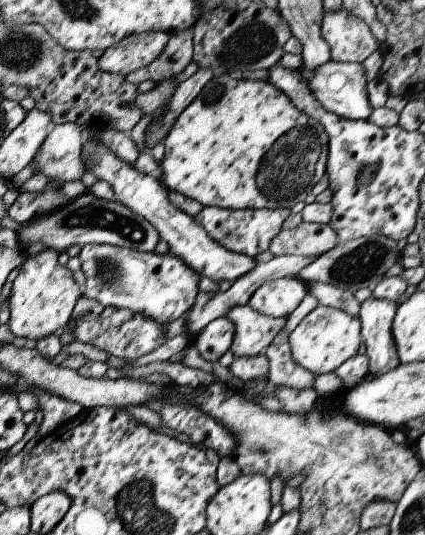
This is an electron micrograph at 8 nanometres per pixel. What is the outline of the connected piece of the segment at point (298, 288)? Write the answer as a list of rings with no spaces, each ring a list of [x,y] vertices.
[[[281,277],[263,283],[247,304],[262,315],[288,317],[302,303],[308,292],[308,286],[300,278]]]

